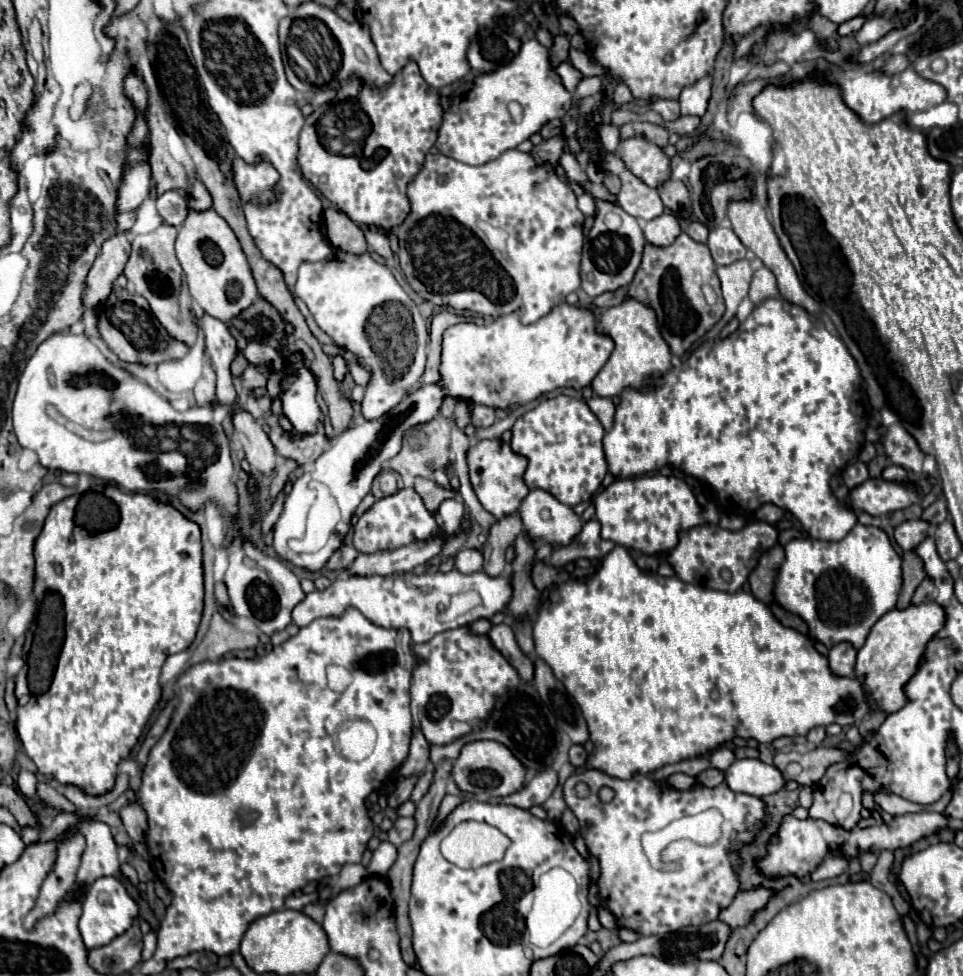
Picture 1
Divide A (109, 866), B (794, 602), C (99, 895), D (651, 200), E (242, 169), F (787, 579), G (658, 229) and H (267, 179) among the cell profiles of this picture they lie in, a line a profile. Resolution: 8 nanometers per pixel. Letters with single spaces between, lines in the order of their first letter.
A
B F
C
D
E H
G

